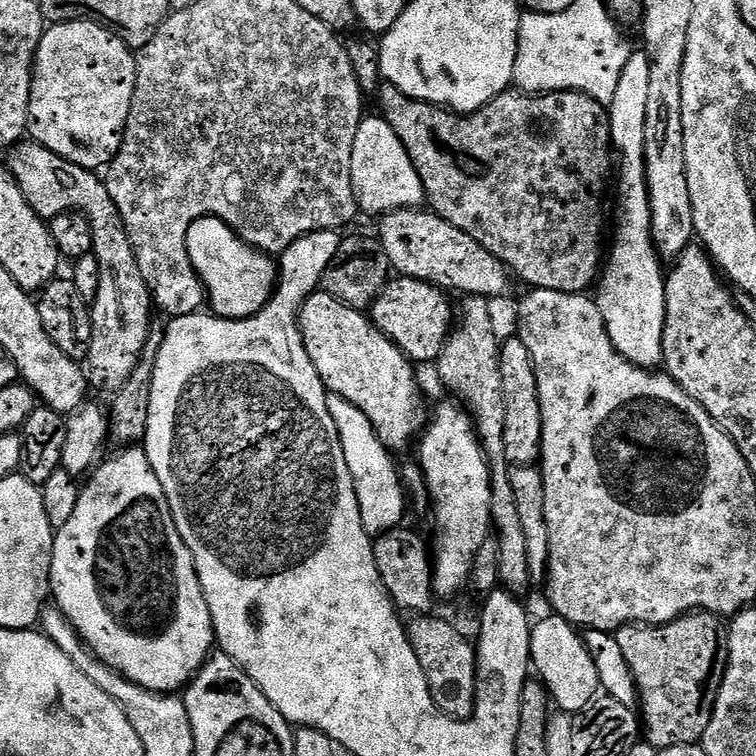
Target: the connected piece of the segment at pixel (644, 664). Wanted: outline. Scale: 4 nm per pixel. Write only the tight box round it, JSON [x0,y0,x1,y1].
[614,610,728,750]

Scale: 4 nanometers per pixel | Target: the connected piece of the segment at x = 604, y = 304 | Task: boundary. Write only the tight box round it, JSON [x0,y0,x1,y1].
[594,50,666,370]

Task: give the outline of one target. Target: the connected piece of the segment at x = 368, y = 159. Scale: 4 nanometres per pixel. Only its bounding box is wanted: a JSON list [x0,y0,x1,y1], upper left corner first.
[347,114,425,214]

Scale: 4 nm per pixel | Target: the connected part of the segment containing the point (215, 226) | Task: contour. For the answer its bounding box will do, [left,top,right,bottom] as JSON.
[186,216,278,320]

